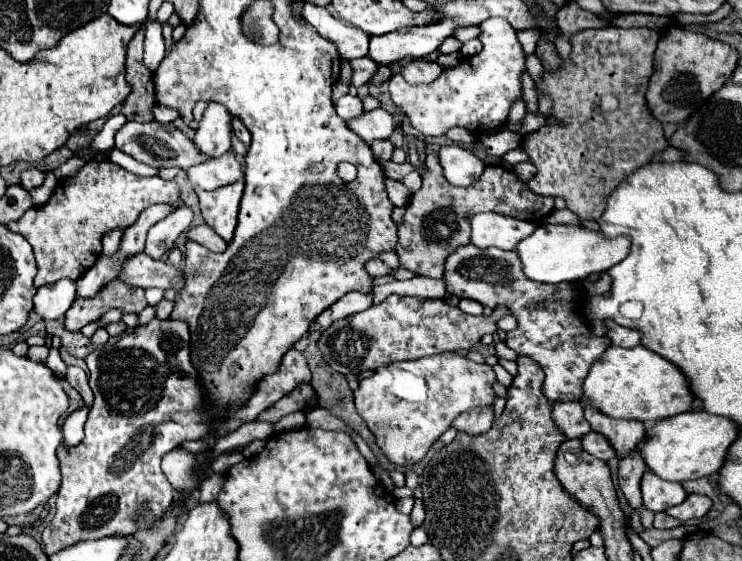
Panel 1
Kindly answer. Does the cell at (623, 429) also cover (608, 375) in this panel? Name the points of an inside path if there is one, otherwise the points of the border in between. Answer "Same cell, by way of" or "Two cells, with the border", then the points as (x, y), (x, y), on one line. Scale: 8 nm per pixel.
Two cells, with the border (587, 400), (599, 409), (601, 413), (605, 413), (606, 416), (609, 415), (609, 417), (617, 419), (637, 420), (647, 424)

